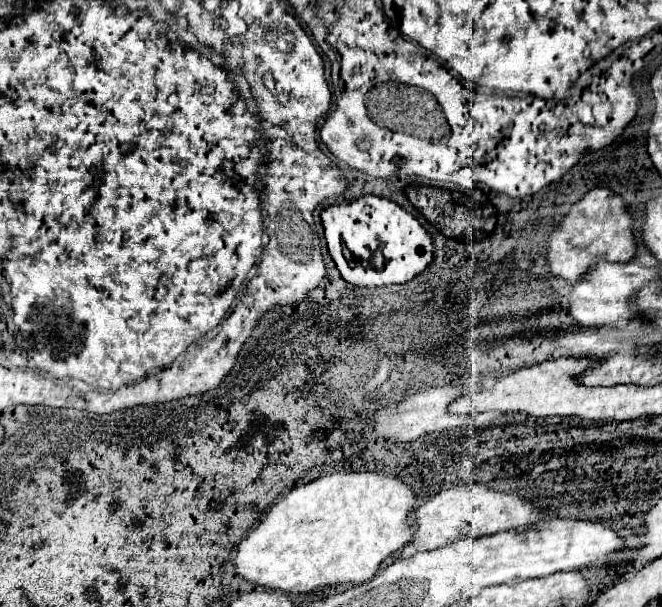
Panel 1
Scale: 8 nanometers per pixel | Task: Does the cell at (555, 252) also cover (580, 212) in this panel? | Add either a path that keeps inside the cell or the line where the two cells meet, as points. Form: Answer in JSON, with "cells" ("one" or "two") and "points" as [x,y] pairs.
{"cells":"one","points":[[569,233]]}

